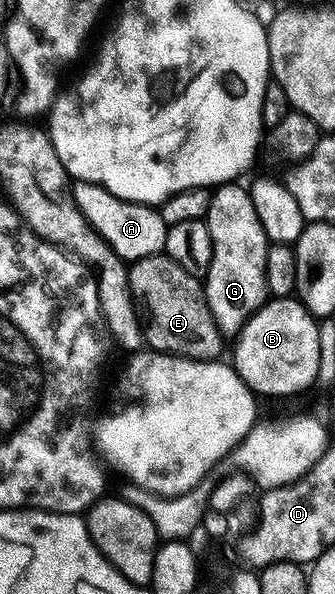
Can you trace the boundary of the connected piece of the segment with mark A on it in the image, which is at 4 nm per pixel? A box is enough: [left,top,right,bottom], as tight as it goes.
[70,182,169,262]

